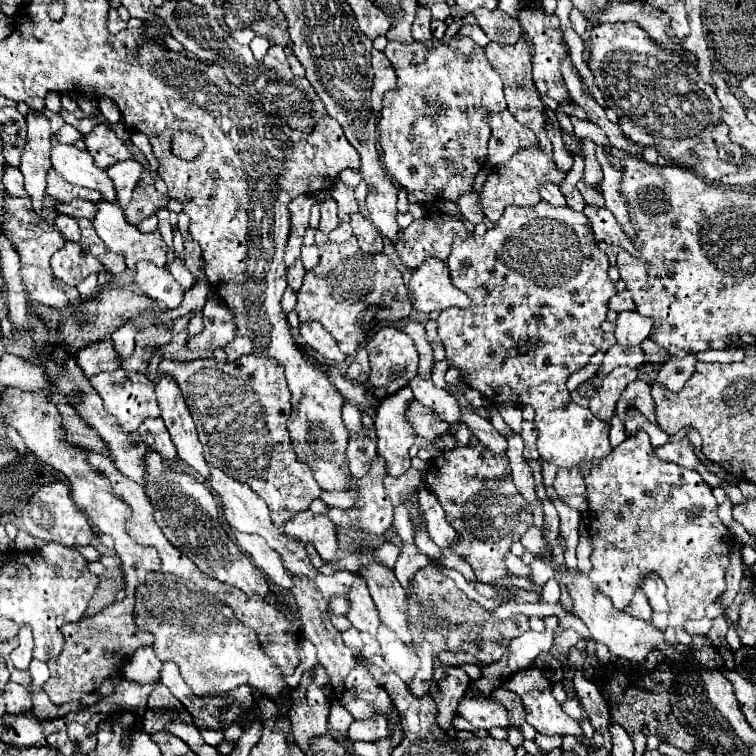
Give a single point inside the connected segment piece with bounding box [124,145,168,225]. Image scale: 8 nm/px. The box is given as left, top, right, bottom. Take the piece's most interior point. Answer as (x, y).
(145, 201)

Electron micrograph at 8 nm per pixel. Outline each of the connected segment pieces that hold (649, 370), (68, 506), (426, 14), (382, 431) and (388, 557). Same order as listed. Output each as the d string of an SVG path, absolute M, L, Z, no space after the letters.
M647 359L643 365L638 368L638 379L652 384L658 375L659 369L650 365L650 360Z
M62 481L40 483L36 487L36 497L32 497L32 501L28 501L28 505L24 505L24 511L20 513L20 519L22 519L24 529L32 537L40 539L42 543L56 541L60 545L74 547L74 545L90 545L90 541L94 539L94 533L92 533L92 527L90 527L86 515L72 501L70 487Z
M418 5L416 19L414 19L414 25L412 25L412 37L414 37L414 41L424 43L426 39L432 39L430 19L432 19L432 17L430 17L430 9L424 7L424 5Z
M404 387L400 393L386 397L376 409L374 427L378 435L378 455L386 459L386 471L392 477L400 477L410 467L408 449L414 445L416 433L404 419L404 411L412 397L412 389Z
M384 541L380 547L376 547L376 549L372 551L372 557L374 557L376 561L384 563L388 569L394 569L394 563L396 563L396 557L398 557L398 549L396 549L392 543Z

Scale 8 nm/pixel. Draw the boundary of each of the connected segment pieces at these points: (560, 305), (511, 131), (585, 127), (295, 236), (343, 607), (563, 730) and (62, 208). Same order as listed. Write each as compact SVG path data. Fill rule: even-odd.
M540 201L538 205L532 205L532 207L508 207L504 211L504 215L500 217L500 221L488 229L482 237L466 237L466 239L454 239L452 243L452 253L448 257L448 269L450 269L450 277L452 277L452 283L464 291L472 305L466 309L466 311L442 311L440 317L438 317L438 335L446 347L446 359L450 365L458 367L460 373L462 373L462 381L472 387L472 389L478 389L488 401L496 403L496 405L502 405L502 403L518 403L518 405L532 405L534 411L536 411L536 427L538 427L538 439L536 439L536 447L538 447L538 453L544 461L550 461L558 467L564 467L564 469L572 469L576 467L580 461L588 461L588 459L594 459L594 457L606 457L612 447L608 443L608 423L606 421L600 421L598 417L594 417L590 413L588 407L580 407L576 403L572 403L570 399L570 393L566 389L566 377L570 373L576 373L578 369L582 369L588 361L590 361L590 355L594 355L596 351L600 351L600 345L602 345L602 321L606 319L606 313L608 313L608 301L610 297L616 293L616 285L614 281L610 281L608 277L608 255L598 247L598 241L592 237L592 227L588 225L588 217L584 217L584 213L576 213L572 211L570 207L554 207L546 201Z
M508 109L490 113L488 123L490 123L491 137L488 143L486 165L490 167L508 161L518 149L536 143L534 133L522 123L518 123Z
M570 117L572 119L572 125L574 125L574 133L580 137L580 139L592 139L596 145L604 145L604 143L608 143L606 141L606 135L594 125L594 123L590 123L590 121L582 121L582 119L578 119L578 117Z
M300 195L294 201L290 201L290 215L292 215L292 229L290 229L290 237L288 237L288 245L286 245L286 253L284 253L284 261L286 267L292 267L296 263L296 259L300 257L300 249L302 249L302 241L304 241L304 233L308 229L308 217L310 217L310 207L316 201L310 195Z
M335 595L330 599L330 609L328 611L332 611L332 614L346 616L348 610L349 604L343 596Z
M530 665L522 671L516 671L514 675L510 675L504 683L502 683L504 689L508 691L514 691L522 697L522 703L524 703L524 709L526 709L526 721L542 735L574 735L580 739L582 735L582 729L578 725L578 721L574 721L572 717L568 717L562 709L562 705L554 699L552 695L552 683L544 677L544 673L536 667L536 665Z
M76 199L76 201L72 201L72 203L56 203L56 201L52 201L52 205L54 205L54 209L58 211L58 213L64 213L64 215L72 215L72 217L76 217L76 219L80 219L80 217L86 217L86 219L94 219L94 205L92 203L88 203L88 201L84 201L84 199Z

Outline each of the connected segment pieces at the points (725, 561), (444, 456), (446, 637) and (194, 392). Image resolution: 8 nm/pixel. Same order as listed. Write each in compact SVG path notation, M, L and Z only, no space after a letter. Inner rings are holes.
M638 433L622 441L606 459L602 459L602 465L590 473L586 487L590 513L588 531L594 545L590 555L592 569L586 573L586 577L592 581L598 593L604 593L612 601L614 609L624 611L630 595L634 595L636 587L640 585L640 579L648 571L656 571L668 589L670 627L664 635L666 643L690 645L692 637L684 631L684 623L688 619L702 619L706 607L726 591L724 575L726 567L730 565L732 535L716 515L718 503L712 495L712 489L704 483L698 471L688 471L676 463L658 459L646 433Z
M482 443L440 453L428 467L426 485L438 497L448 525L458 533L458 543L450 545L450 551L472 567L476 579L496 583L512 575L504 565L504 555L532 525L532 513L512 483L506 455L496 457Z
M426 567L426 569L420 569L414 577L414 589L408 593L408 621L410 621L410 633L412 633L412 643L416 647L416 653L420 657L420 669L418 673L408 681L408 689L420 697L420 695L426 695L428 689L430 689L430 681L432 681L432 675L434 675L434 669L432 669L432 655L434 653L440 653L440 651L464 651L464 653L470 653L474 655L476 659L480 659L484 665L490 665L494 661L498 661L502 657L502 653L506 651L508 647L508 641L522 635L526 629L528 629L528 617L526 615L516 615L512 619L506 619L506 621L498 621L496 617L492 617L486 609L482 609L476 601L468 599L458 587L454 587L454 581L444 577L438 569L434 567Z
M244 355L234 363L218 363L218 367L212 369L212 359L170 361L162 357L158 363L158 375L174 377L176 385L180 387L198 427L206 461L212 467L222 469L228 477L246 483L258 497L262 497L270 507L272 521L278 529L282 529L284 523L296 513L306 511L308 505L324 493L324 489L316 485L314 473L308 471L308 465L296 457L296 451L290 445L286 429L286 419L290 417L290 393L288 383L284 381L284 367L276 359Z

